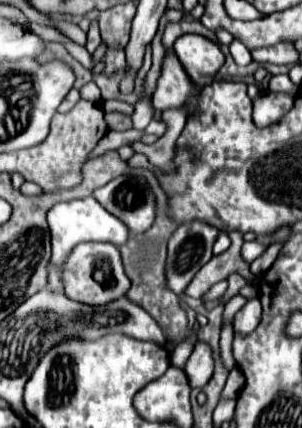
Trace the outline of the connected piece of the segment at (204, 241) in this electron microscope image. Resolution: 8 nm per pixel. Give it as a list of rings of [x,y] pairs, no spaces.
[[[192,222],[182,224],[168,240],[168,256],[164,266],[166,288],[174,294],[182,294],[194,274],[212,258],[212,244],[218,230],[210,224]]]

